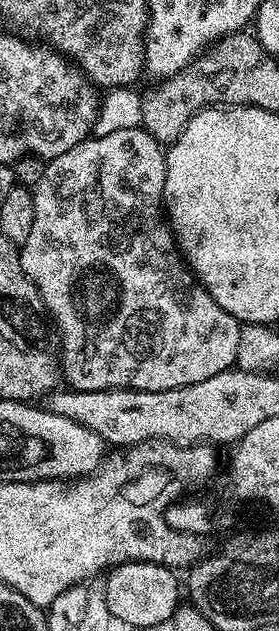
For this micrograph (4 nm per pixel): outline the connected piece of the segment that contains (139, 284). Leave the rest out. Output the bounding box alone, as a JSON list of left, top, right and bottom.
[19,126,241,392]

